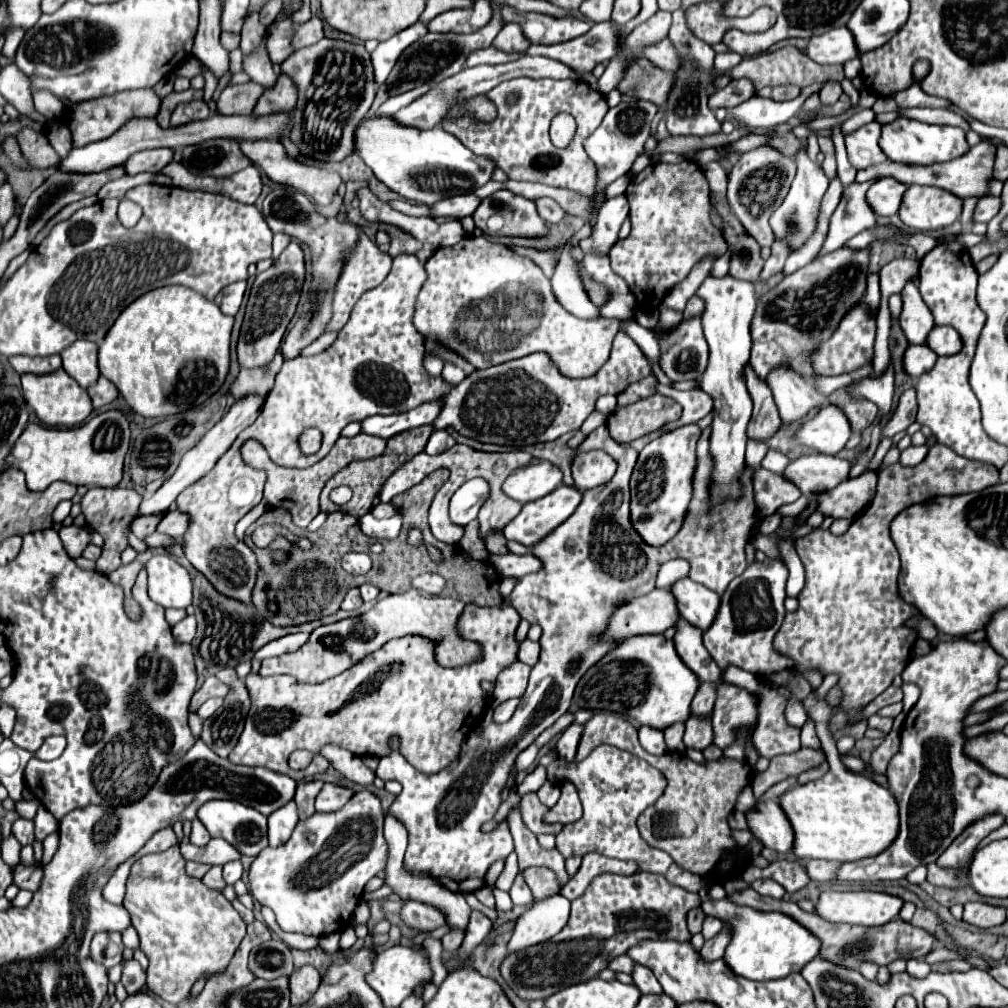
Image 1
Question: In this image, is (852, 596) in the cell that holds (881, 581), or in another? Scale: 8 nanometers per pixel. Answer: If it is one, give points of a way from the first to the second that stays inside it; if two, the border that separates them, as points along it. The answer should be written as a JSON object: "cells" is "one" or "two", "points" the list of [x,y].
{"cells":"one","points":[[858,586]]}

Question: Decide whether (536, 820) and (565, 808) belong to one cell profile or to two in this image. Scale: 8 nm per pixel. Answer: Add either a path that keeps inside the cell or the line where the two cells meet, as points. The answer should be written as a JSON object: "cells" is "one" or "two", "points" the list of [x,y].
{"cells":"two","points":[[550,807],[544,819],[547,822],[558,822],[563,824]]}

